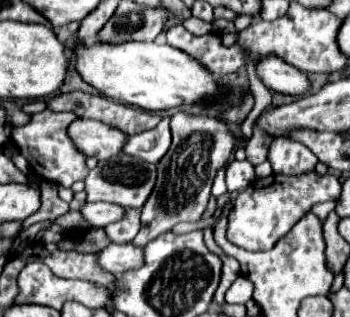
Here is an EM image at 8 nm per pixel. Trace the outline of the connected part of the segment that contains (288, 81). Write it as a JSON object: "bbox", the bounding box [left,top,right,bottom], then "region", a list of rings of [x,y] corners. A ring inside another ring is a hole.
{"bbox":[255,57,309,95],"region":[[[261,57],[255,63],[255,73],[269,91],[279,91],[285,95],[301,95],[309,87],[307,75],[295,69],[293,65],[279,61],[279,57]]]}

